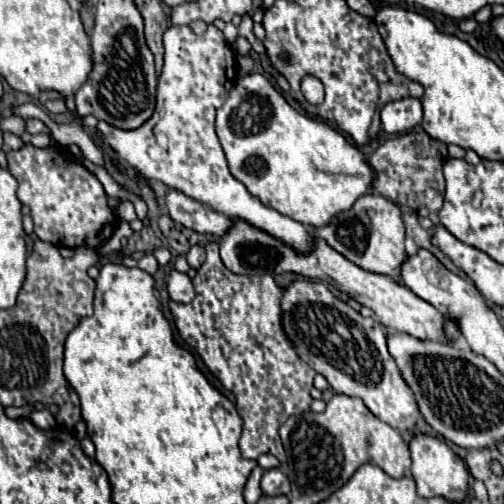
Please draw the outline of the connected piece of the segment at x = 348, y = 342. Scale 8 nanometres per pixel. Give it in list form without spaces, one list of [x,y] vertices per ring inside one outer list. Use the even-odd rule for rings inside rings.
[[[311,279],[293,281],[283,293],[281,309],[283,329],[297,355],[323,375],[335,393],[363,399],[377,419],[397,431],[409,431],[415,427],[421,415],[415,395],[411,395],[411,389],[403,383],[403,375],[399,375],[399,367],[387,351],[385,327],[379,321],[361,317],[361,313],[337,299],[321,281]]]

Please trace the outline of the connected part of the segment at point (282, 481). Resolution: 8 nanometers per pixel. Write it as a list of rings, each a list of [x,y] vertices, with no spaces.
[[[269,469],[263,473],[261,489],[265,495],[289,495],[289,479],[279,469]]]

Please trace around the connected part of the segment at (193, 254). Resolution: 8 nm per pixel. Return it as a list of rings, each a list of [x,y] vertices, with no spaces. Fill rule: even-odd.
[[[193,245],[185,257],[187,257],[189,265],[191,265],[193,269],[197,269],[197,267],[203,263],[203,259],[205,259],[205,249],[203,249],[201,245]]]

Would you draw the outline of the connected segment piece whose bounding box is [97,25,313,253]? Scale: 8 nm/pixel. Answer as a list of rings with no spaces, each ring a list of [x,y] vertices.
[[[187,25],[169,27],[163,35],[163,43],[165,65],[159,77],[157,107],[153,117],[135,131],[121,131],[99,121],[97,131],[103,143],[145,179],[157,179],[171,189],[175,187],[187,197],[209,205],[227,217],[245,219],[301,253],[311,251],[311,233],[305,231],[301,223],[265,207],[259,199],[249,195],[245,185],[239,183],[227,167],[225,153],[215,135],[215,111],[227,97],[225,69],[235,65],[235,53],[225,41],[223,31],[209,25],[203,35],[197,35]]]

